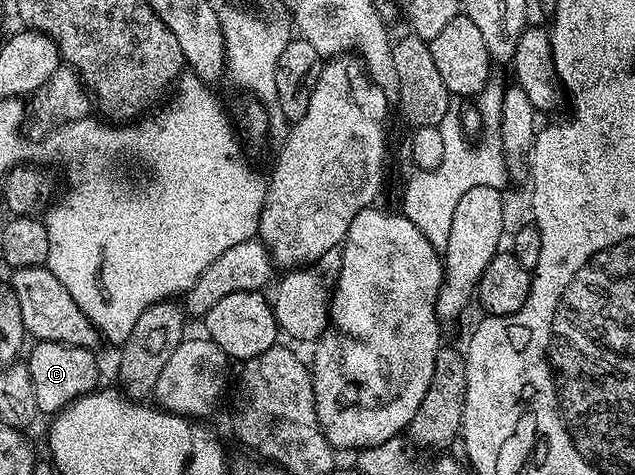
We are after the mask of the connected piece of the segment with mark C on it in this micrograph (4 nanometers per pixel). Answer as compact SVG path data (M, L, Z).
M34 341L32 345L27 365L38 415L55 415L64 406L70 406L77 398L82 398L84 394L94 393L98 389L97 377L100 376L101 370L97 367L97 358L90 347L38 341Z

